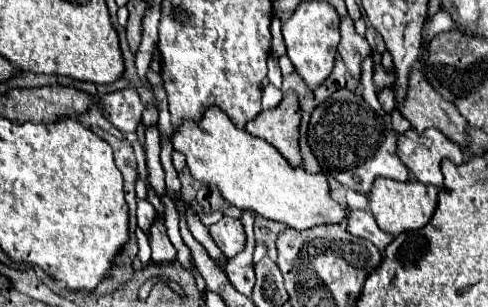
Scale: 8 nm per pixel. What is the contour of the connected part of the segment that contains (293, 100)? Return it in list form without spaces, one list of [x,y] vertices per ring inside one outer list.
[[[287,92],[277,108],[263,110],[257,118],[253,118],[245,130],[257,138],[273,144],[291,166],[301,166],[303,158],[299,152],[299,100],[295,92]]]

